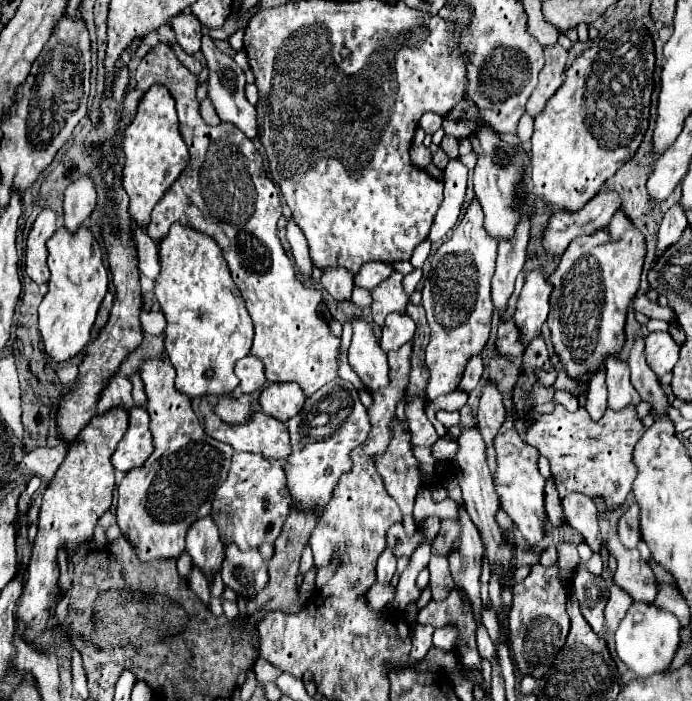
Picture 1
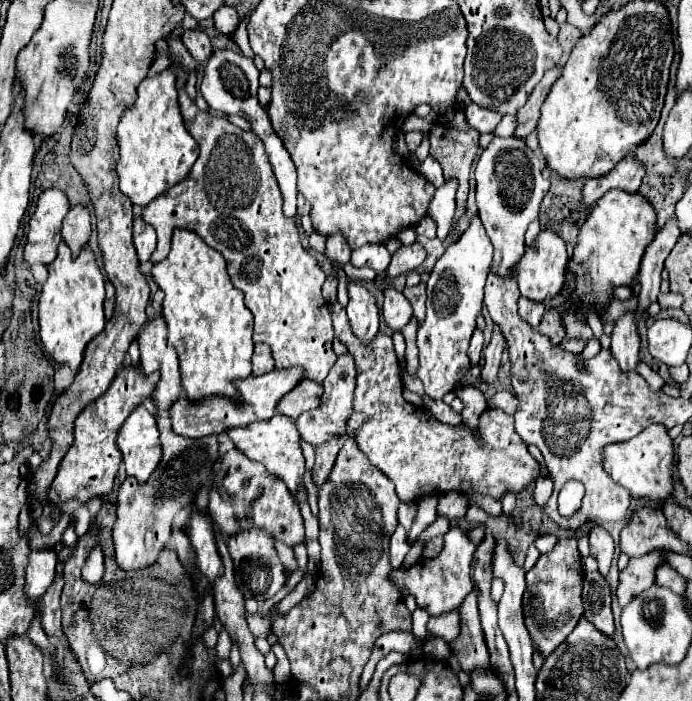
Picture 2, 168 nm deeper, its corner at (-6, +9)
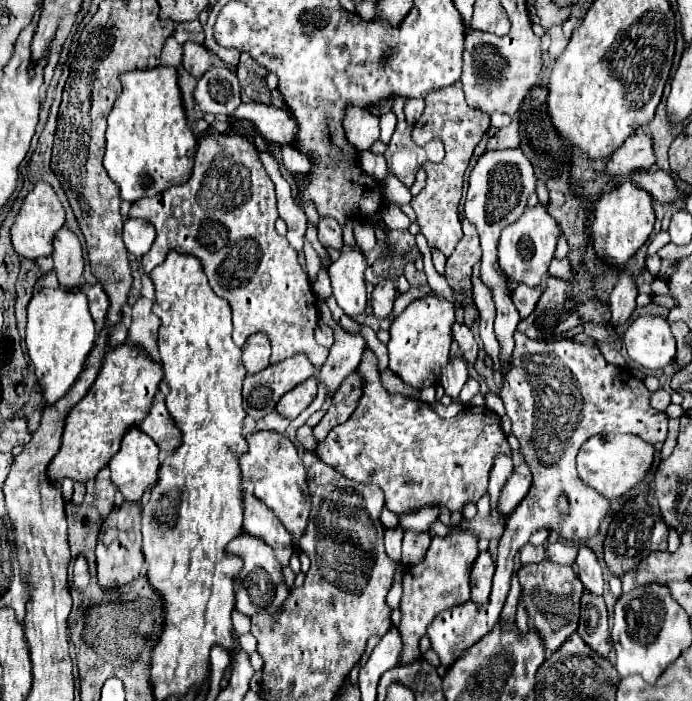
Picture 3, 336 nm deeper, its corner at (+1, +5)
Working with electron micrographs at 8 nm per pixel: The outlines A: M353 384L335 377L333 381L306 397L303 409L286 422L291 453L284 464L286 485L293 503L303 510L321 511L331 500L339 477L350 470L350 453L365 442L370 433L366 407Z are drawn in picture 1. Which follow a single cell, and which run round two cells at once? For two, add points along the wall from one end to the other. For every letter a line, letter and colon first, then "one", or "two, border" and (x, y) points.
A: one

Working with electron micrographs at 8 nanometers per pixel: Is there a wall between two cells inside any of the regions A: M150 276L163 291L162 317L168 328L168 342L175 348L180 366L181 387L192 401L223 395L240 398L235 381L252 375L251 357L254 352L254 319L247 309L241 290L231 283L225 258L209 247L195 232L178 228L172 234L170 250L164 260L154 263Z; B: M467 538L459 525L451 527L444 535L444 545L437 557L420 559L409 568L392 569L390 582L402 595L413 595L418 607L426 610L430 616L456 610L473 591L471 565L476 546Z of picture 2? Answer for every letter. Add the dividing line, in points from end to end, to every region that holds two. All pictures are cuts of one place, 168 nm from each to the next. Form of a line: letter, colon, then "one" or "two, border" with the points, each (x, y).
A: one
B: one

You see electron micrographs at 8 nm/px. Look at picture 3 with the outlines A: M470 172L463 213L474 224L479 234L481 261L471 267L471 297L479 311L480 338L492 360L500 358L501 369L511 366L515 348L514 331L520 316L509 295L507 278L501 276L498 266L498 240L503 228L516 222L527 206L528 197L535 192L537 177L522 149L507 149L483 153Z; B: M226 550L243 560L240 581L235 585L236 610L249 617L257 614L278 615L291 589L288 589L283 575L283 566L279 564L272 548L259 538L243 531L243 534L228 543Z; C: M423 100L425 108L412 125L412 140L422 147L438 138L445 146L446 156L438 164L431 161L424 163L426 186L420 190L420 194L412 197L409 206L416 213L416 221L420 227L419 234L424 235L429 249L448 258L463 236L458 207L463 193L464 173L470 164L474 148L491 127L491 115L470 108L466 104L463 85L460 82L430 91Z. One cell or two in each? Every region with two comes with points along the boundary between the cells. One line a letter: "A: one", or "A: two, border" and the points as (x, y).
A: two, border (479, 263), (480, 277), (492, 293), (495, 308), (492, 327), (498, 341), (498, 357)
B: one
C: one

